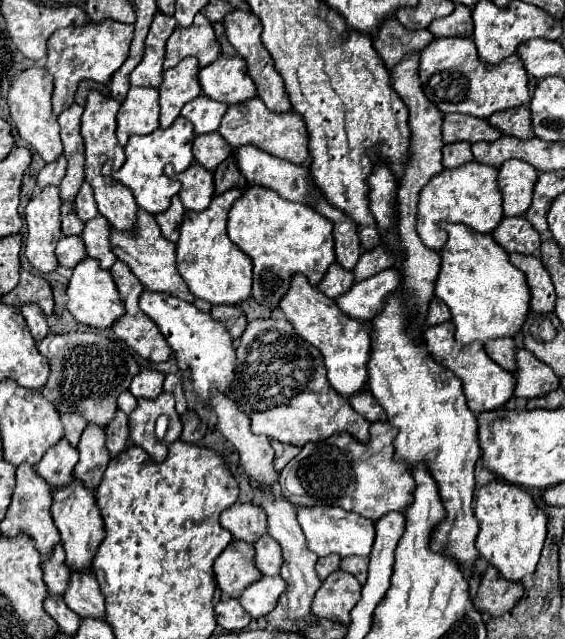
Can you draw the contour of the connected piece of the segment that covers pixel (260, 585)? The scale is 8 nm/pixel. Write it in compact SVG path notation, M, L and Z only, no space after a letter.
M261 577L251 587L247 587L247 591L243 591L239 601L253 619L265 617L271 609L275 609L275 603L283 593L283 587L287 585L279 577Z

